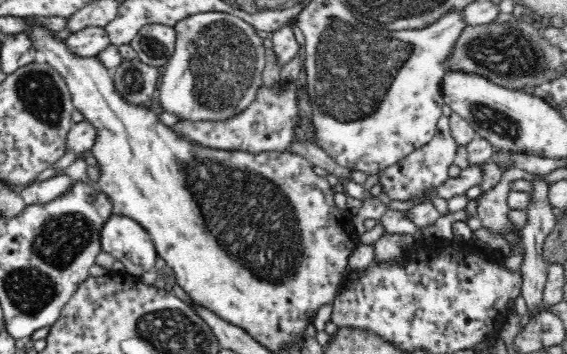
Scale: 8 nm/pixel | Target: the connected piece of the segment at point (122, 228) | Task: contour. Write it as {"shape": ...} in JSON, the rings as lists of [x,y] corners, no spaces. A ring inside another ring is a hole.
{"shape":[[[113,214],[104,223],[101,237],[102,251],[112,255],[116,261],[121,262],[129,274],[139,278],[146,272],[155,271],[155,265],[159,257],[155,244],[152,242],[148,231],[134,219],[125,215]]]}

